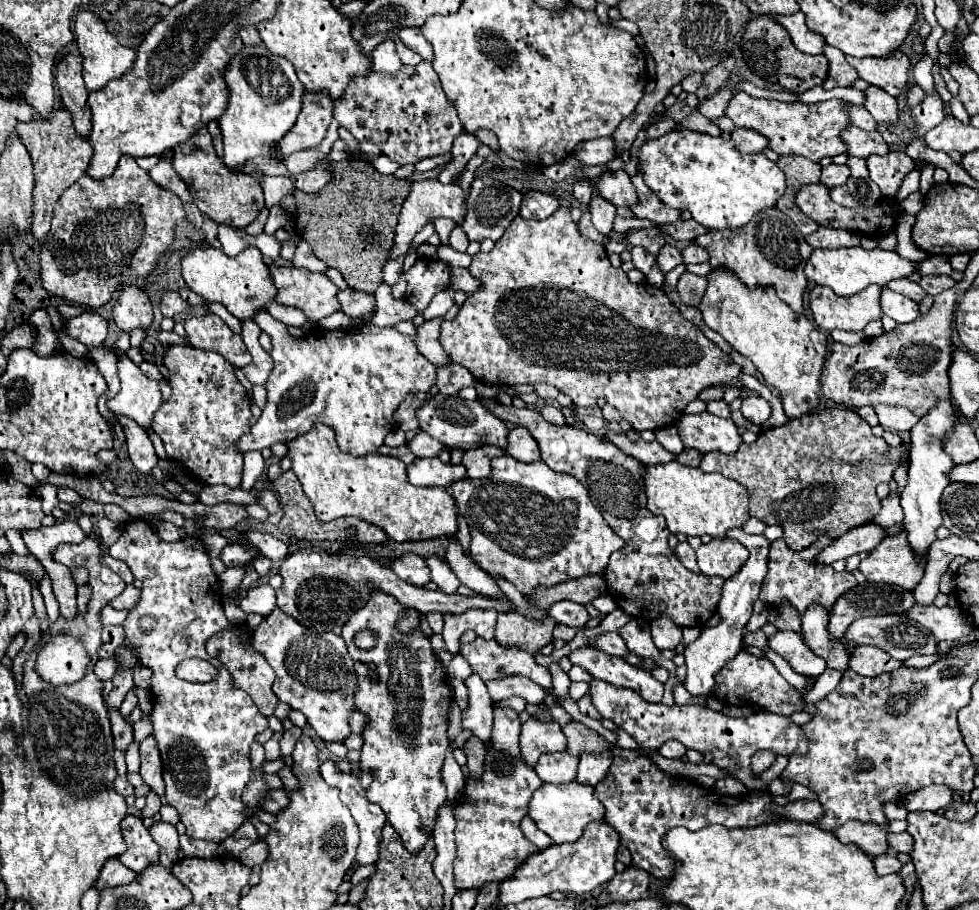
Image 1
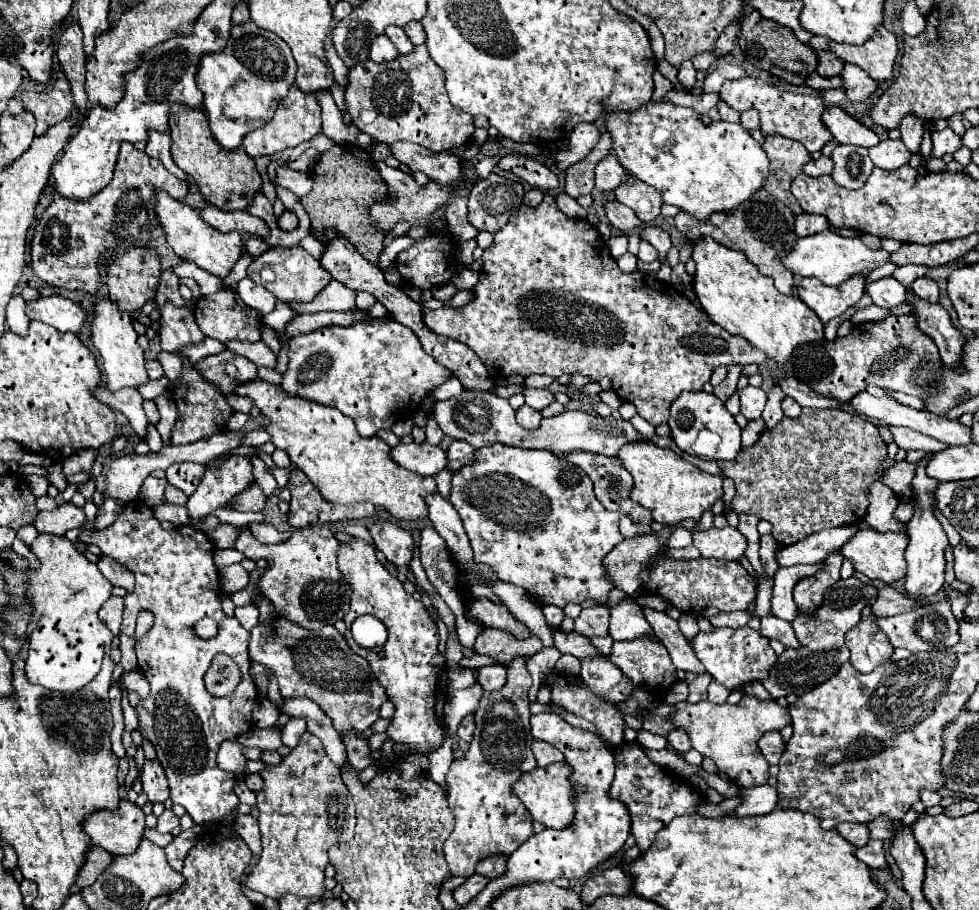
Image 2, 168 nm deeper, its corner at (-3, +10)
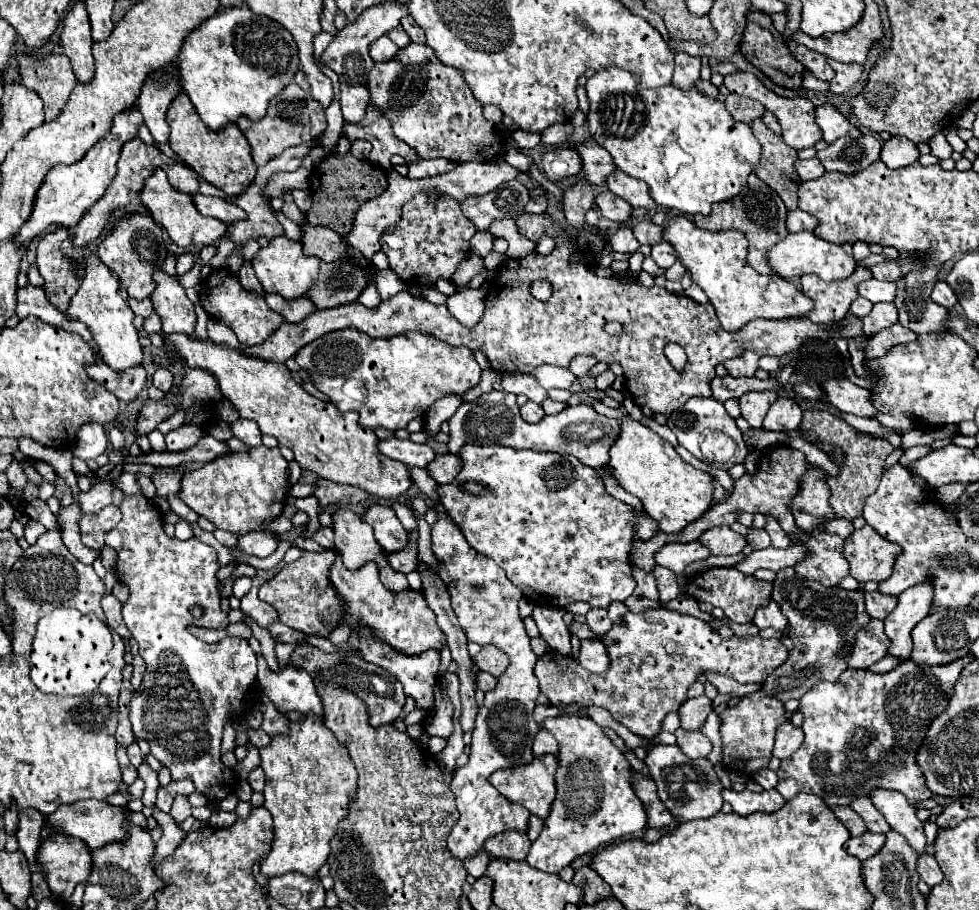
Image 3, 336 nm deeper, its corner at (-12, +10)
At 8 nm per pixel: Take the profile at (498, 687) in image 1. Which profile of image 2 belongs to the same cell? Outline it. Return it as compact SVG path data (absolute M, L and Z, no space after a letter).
M491 664L491 666L479 668L477 670L477 682L481 684L481 688L485 692L493 692L493 690L501 688L501 684L505 684L505 666Z

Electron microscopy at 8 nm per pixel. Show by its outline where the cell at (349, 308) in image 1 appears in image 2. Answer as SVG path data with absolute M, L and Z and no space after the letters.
M331 280L311 302L293 302L289 308L293 308L295 314L313 314L323 310L335 310L345 312L349 308L355 308L355 294L351 288L345 288L343 284L337 284L337 280Z

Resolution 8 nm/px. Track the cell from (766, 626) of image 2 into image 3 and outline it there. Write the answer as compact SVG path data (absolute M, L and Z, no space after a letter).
M770 600L770 604L766 608L758 608L756 616L754 616L754 624L762 630L762 628L774 628L774 630L784 630L786 628L786 616L782 614L780 606Z

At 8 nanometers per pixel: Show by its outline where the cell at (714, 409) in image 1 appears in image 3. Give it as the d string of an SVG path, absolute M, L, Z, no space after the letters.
M744 352L740 358L734 360L726 360L724 366L730 372L730 376L754 376L756 368L758 368L758 354L754 352Z

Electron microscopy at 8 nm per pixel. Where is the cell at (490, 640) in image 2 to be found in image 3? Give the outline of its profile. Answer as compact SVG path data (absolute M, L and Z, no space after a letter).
M494 646L482 648L482 650L474 656L474 662L478 664L478 668L480 668L482 672L488 672L488 674L492 674L492 676L496 676L496 678L508 668L506 652L502 652L500 648L494 648Z

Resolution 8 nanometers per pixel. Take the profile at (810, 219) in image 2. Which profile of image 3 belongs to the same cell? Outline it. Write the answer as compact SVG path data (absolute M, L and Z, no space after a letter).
M800 208L790 210L788 218L786 218L786 228L788 232L802 232L802 230L812 230L818 228L818 218L802 212Z

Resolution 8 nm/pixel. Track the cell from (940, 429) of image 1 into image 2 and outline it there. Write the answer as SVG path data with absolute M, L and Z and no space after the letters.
M925 458L917 466L917 474L913 478L913 490L915 490L915 502L917 510L913 518L907 522L909 526L909 546L905 550L905 560L907 560L907 576L905 576L905 594L913 598L929 598L937 594L945 582L943 572L945 572L945 546L949 544L947 534L939 520L933 514L933 502L935 502L935 490L937 482L929 480L925 476Z

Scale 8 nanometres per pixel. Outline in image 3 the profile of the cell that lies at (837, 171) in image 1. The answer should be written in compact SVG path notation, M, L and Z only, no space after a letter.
M818 158L812 160L798 160L798 174L802 180L814 180L826 174L826 168L822 168Z

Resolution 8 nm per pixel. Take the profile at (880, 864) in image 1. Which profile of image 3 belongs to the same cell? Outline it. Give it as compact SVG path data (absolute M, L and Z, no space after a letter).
M866 832L862 834L860 838L850 838L848 844L846 844L846 850L860 858L860 860L868 860L870 856L876 856L880 852L880 846L886 842L886 838L882 834L872 834L872 832Z

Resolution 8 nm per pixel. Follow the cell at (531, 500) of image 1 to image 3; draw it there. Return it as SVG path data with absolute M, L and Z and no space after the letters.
M466 444L460 452L464 462L454 482L440 486L442 506L462 528L468 544L504 568L508 580L536 606L566 608L574 602L588 602L594 608L608 608L610 602L624 602L636 588L628 562L634 538L634 508L612 498L598 472L574 456L552 452L516 450L508 446Z

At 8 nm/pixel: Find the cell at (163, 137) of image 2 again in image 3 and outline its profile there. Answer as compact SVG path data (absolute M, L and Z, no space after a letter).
M146 80L142 86L142 94L138 98L138 108L144 116L144 122L150 130L156 146L168 144L170 128L166 124L166 108L170 106L170 102L174 100L178 90L180 88L174 82L170 84L170 80L166 86L158 86L158 84Z

